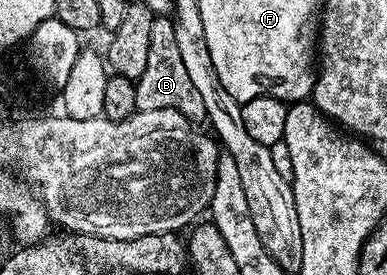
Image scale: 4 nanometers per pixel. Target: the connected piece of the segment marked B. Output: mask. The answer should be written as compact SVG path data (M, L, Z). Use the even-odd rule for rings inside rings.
M156 17L153 30L149 32L149 59L145 61L145 71L135 84L135 110L173 109L181 113L192 124L199 125L206 120L204 102L189 81L188 71L181 61L180 50L177 49L176 36L172 20L167 17Z

